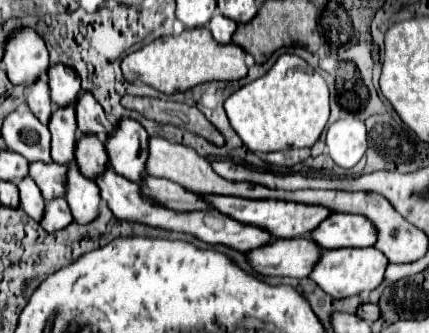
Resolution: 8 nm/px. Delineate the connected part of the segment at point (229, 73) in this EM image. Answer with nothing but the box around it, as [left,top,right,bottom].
[121,28,247,94]

